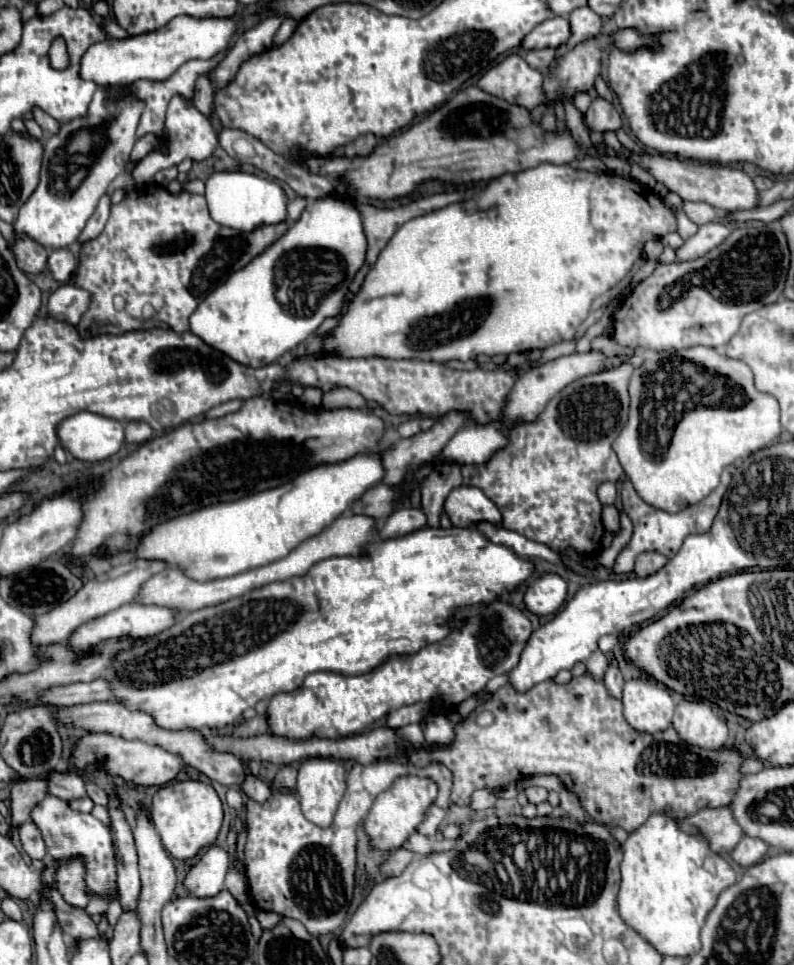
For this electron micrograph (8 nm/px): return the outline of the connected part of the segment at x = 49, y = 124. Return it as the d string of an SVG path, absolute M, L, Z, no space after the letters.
M35 107L33 109L33 119L39 123L39 127L43 129L43 131L47 131L47 133L57 133L57 129L59 129L59 123L51 117L51 115L47 115L43 109L39 109L39 107Z

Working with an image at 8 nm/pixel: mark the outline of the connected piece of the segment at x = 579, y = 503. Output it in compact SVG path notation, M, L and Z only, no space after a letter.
M621 363L617 367L601 369L593 375L581 377L559 391L535 421L517 421L509 431L509 443L493 453L483 465L463 467L463 485L473 485L485 491L493 503L497 503L505 529L517 531L531 541L545 543L553 551L565 551L567 547L577 549L583 555L593 553L601 545L605 533L601 523L601 503L597 499L597 487L605 481L619 481L623 467L611 449L611 443L627 423L629 413L629 379L635 367Z

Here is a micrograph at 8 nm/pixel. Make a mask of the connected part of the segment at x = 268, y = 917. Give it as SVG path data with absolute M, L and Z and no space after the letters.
M259 911L259 923L263 929L269 929L269 927L275 927L279 921L281 921L281 915L273 913L273 911Z

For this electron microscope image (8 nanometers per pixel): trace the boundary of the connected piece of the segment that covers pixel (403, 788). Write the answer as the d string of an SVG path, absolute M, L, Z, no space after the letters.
M403 775L393 781L393 785L379 793L373 801L369 813L363 819L363 831L369 837L369 845L377 851L397 851L417 829L417 825L425 819L429 807L437 797L437 783L431 777L415 777Z

